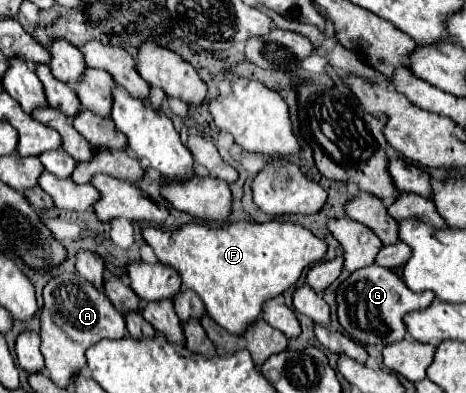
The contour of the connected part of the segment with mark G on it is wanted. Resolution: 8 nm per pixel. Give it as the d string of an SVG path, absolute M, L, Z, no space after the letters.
M371 265L351 273L351 277L337 289L337 317L349 337L359 341L361 345L391 345L407 335L407 327L403 321L405 315L427 309L433 299L433 291L413 293L405 285L405 281L391 269Z

